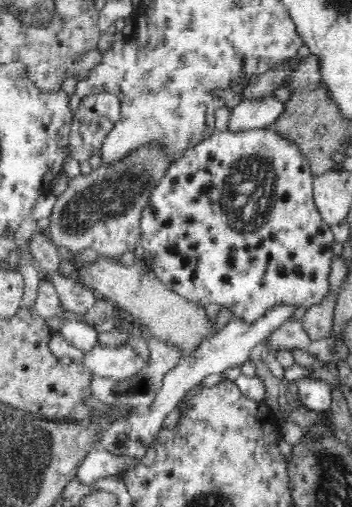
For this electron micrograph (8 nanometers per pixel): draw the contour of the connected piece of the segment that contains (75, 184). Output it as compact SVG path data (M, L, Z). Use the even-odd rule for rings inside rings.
M164 141L133 148L121 159L108 164L102 161L91 173L68 180L67 189L56 196L49 226L42 233L63 255L74 261L85 249L114 260L127 251L135 252L141 246L141 216L172 163L169 147Z

